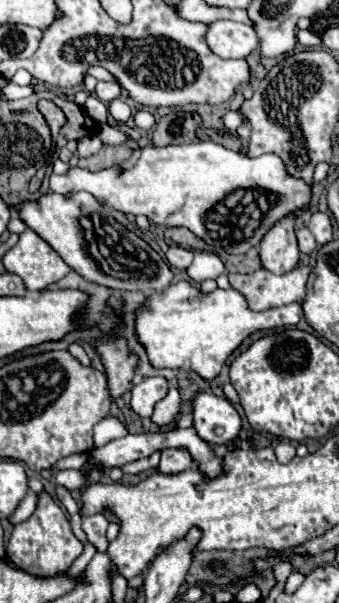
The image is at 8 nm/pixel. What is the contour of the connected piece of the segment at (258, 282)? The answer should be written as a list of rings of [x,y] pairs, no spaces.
[[[297,266],[295,270],[277,276],[265,268],[259,268],[253,274],[227,274],[227,278],[231,288],[245,296],[249,308],[261,312],[291,302],[301,302],[309,272],[309,266]]]

